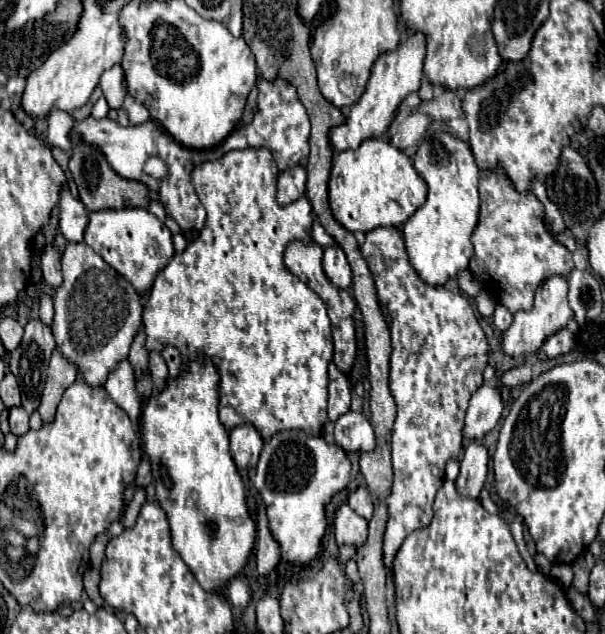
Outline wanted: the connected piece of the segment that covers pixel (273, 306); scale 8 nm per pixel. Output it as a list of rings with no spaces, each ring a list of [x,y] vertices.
[[[241,149],[225,153],[221,159],[205,161],[195,165],[191,173],[191,183],[207,211],[205,227],[201,229],[199,237],[191,241],[183,253],[173,255],[173,259],[163,267],[153,283],[153,289],[149,293],[149,299],[143,309],[143,329],[145,329],[145,347],[147,351],[163,351],[165,345],[173,345],[179,349],[183,363],[195,361],[197,355],[207,355],[217,373],[219,373],[219,419],[225,429],[233,429],[237,425],[253,425],[259,429],[259,435],[269,441],[275,433],[285,429],[303,429],[307,435],[321,435],[323,425],[327,421],[327,365],[333,359],[333,341],[331,341],[331,321],[327,315],[327,307],[323,305],[321,297],[311,291],[305,283],[301,283],[285,265],[283,265],[283,253],[285,247],[295,239],[311,239],[311,227],[313,227],[313,215],[311,215],[311,203],[307,197],[299,197],[297,201],[289,205],[279,205],[275,195],[277,185],[277,165],[271,157],[269,149]]]

